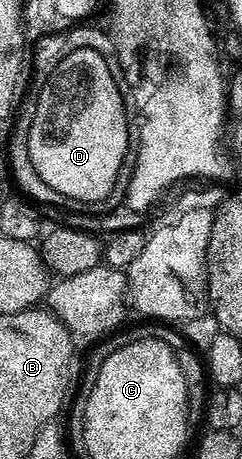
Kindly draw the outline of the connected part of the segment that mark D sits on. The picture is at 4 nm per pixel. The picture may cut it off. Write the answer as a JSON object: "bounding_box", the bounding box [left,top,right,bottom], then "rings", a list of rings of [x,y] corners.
{"bounding_box":[28,47,132,203],"rings":[[[85,47],[62,58],[60,65],[56,65],[53,73],[41,84],[42,87],[37,88],[36,113],[30,118],[28,133],[28,157],[36,173],[40,173],[40,181],[56,189],[56,193],[64,193],[66,199],[85,203],[100,201],[112,193],[120,169],[132,151],[132,123],[130,127],[126,120],[128,99],[122,96],[123,88],[111,60],[106,60],[103,55],[101,50]]]}

